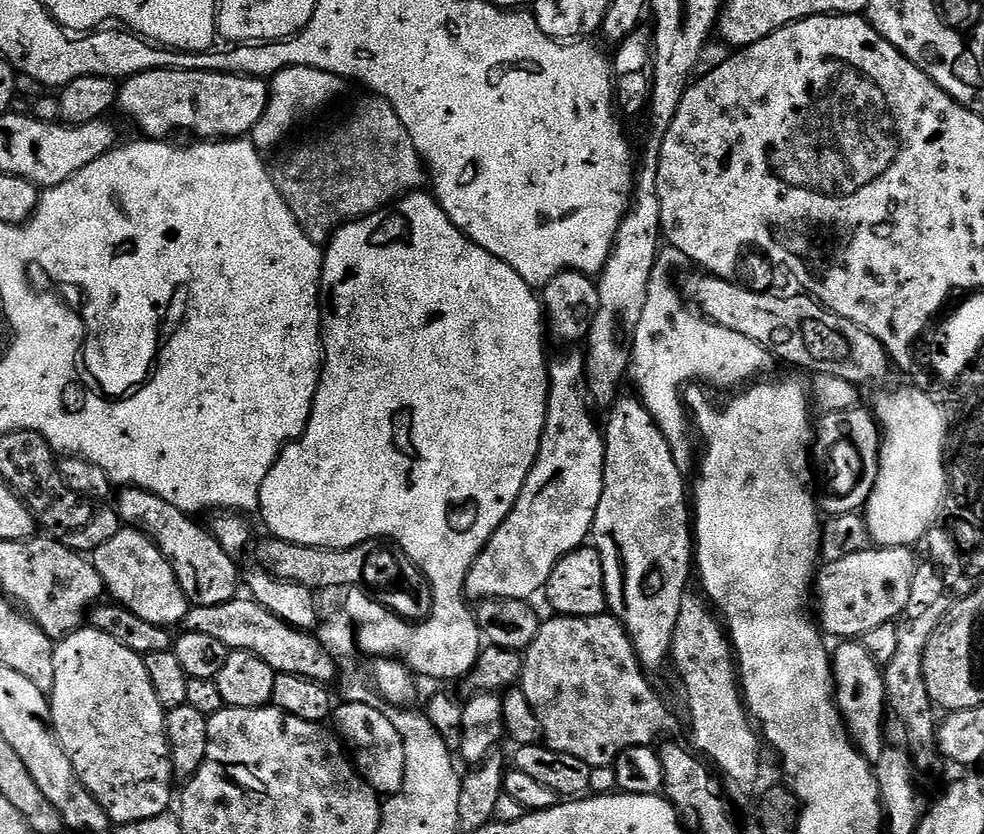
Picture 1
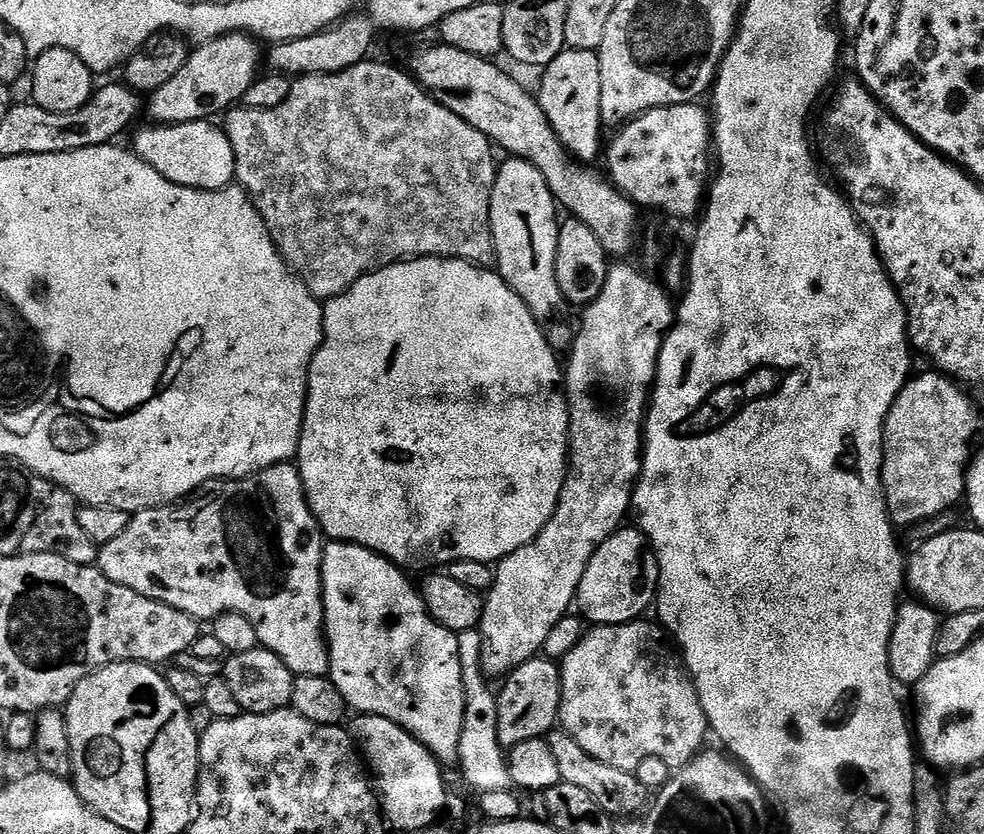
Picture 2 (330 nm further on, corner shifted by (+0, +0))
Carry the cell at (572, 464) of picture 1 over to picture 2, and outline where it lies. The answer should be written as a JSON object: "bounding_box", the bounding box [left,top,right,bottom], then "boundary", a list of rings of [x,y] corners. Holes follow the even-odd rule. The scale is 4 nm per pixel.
{"bounding_box":[490,158,570,330],"boundary":[[[508,158],[497,167],[494,190],[490,194],[490,222],[492,223],[492,237],[496,251],[495,271],[500,277],[526,302],[530,314],[537,320],[541,328],[551,330],[560,328],[568,316],[570,305],[562,294],[562,286],[558,286],[556,273],[556,259],[558,258],[558,234],[561,221],[556,220],[558,205],[550,186],[546,186],[546,178],[542,178],[542,170],[528,160]]]}

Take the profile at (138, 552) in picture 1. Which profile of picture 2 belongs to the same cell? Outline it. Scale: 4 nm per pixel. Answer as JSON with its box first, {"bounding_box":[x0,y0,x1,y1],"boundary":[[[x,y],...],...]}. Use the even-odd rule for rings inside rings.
{"bounding_box":[98,463,332,676],"boundary":[[[295,463],[275,464],[243,480],[209,480],[207,484],[196,489],[191,497],[175,504],[162,504],[158,508],[144,508],[129,519],[126,530],[118,534],[111,542],[106,542],[98,552],[98,567],[110,582],[118,582],[118,586],[127,586],[145,598],[154,598],[154,602],[162,602],[166,606],[174,606],[174,610],[182,610],[182,614],[190,614],[195,620],[211,622],[223,612],[242,614],[254,626],[260,639],[259,647],[269,648],[278,658],[286,662],[286,666],[296,676],[328,676],[332,663],[328,657],[328,641],[324,635],[324,587],[322,586],[322,562],[326,537],[320,524],[308,505],[304,483],[300,477],[300,469]]]}

